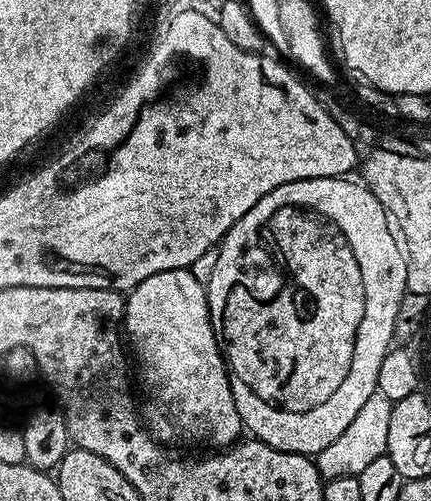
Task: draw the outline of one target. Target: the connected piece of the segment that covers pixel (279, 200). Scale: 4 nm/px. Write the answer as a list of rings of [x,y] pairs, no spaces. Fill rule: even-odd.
[[[349,177],[304,179],[279,185],[279,189],[267,193],[267,197],[257,202],[221,240],[209,283],[207,279],[209,319],[219,332],[219,346],[244,430],[260,443],[287,453],[317,456],[320,451],[327,449],[327,445],[331,445],[331,441],[335,441],[335,437],[341,436],[351,421],[355,421],[367,397],[378,391],[379,365],[383,365],[383,357],[394,346],[395,313],[399,313],[399,301],[407,293],[405,253],[391,226],[390,216],[368,187],[360,182],[352,183],[351,180]]]

